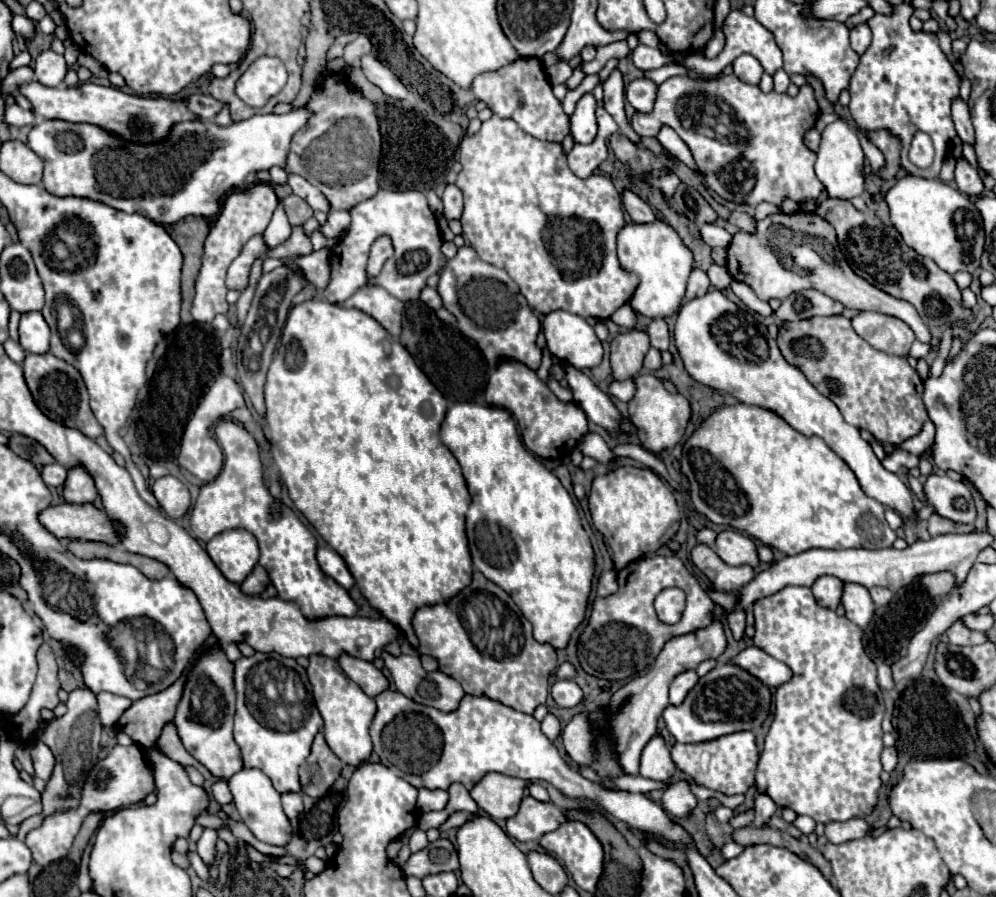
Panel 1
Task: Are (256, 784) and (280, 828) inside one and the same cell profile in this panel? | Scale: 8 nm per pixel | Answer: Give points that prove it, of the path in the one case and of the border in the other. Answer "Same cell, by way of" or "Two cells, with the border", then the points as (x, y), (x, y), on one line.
Same cell, by way of (257, 809)

